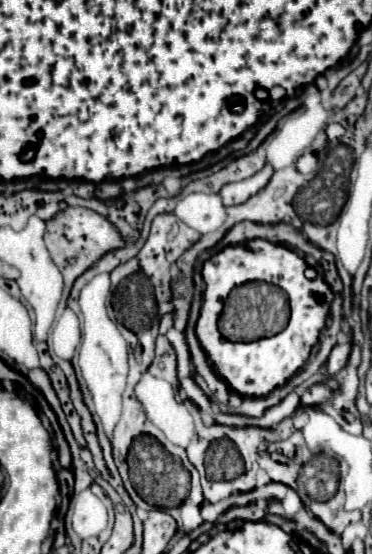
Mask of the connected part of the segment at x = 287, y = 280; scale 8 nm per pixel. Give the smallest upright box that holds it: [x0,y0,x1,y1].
[195,240,333,398]

